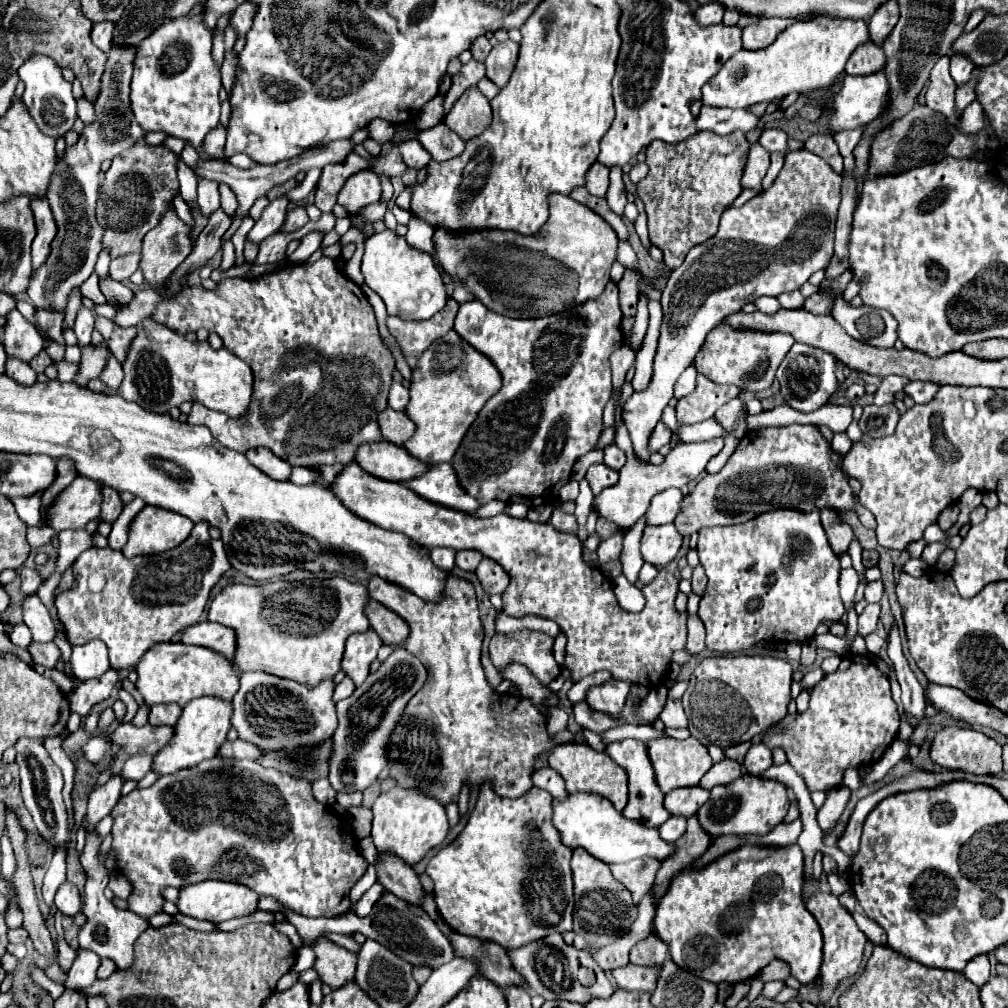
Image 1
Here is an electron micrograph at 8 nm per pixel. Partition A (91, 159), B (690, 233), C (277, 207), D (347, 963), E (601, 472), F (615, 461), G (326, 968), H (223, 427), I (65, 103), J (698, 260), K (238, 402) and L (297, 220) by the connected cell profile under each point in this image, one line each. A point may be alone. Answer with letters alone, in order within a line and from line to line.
A
B
C
D G
E
F
H
I
J
K
L

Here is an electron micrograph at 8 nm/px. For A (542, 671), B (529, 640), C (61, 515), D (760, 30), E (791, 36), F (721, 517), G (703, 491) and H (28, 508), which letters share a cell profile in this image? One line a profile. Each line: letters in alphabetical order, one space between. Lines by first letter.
A B
C
D
E
F G
H

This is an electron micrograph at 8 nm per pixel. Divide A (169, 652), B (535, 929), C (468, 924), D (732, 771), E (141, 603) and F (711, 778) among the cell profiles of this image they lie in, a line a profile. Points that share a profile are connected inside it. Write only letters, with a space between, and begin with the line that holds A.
A
B C
D F
E

